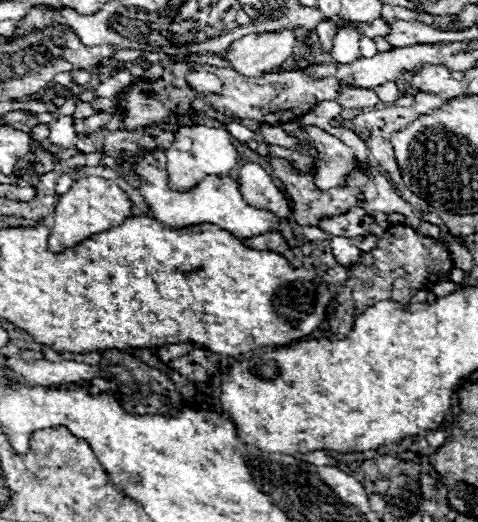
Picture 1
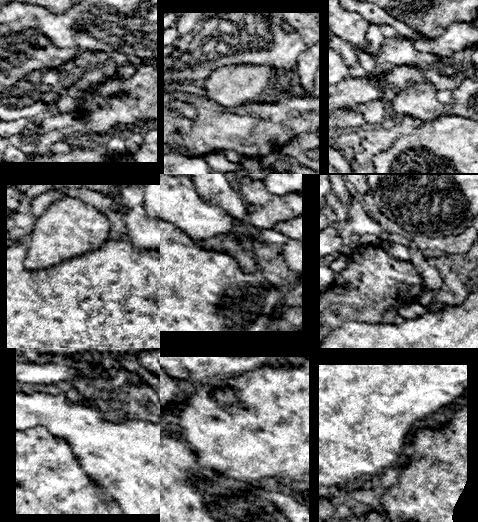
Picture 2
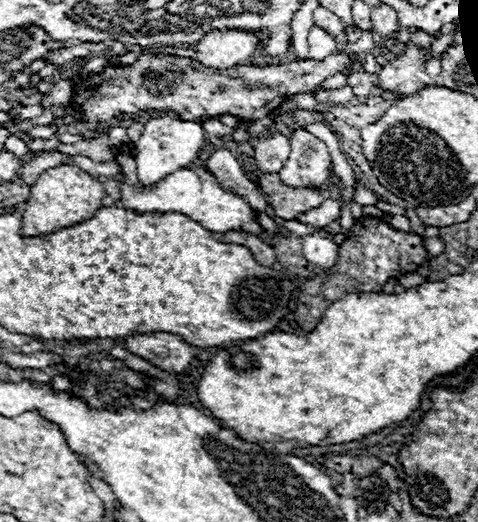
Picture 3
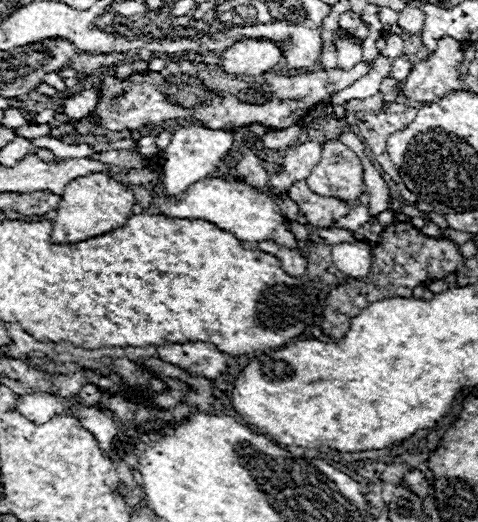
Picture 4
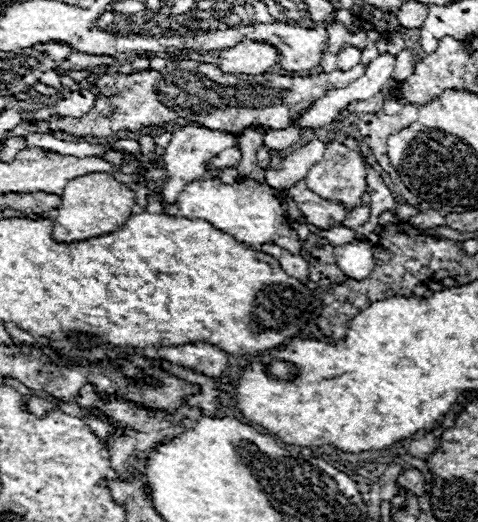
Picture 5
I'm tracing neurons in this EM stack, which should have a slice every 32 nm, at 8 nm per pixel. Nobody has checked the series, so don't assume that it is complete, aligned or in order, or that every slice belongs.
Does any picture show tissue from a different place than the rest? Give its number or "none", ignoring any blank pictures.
none

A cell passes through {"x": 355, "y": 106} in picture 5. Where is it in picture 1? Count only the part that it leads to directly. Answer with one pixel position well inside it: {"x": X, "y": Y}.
{"x": 352, "y": 98}

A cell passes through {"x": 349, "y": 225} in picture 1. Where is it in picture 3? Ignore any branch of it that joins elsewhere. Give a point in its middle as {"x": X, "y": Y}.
{"x": 331, "y": 211}

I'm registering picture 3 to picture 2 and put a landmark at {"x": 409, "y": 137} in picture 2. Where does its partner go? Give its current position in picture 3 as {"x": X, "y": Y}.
{"x": 398, "y": 110}

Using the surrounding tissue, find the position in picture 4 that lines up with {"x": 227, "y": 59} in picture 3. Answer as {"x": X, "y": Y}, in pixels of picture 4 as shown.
{"x": 255, "y": 67}

